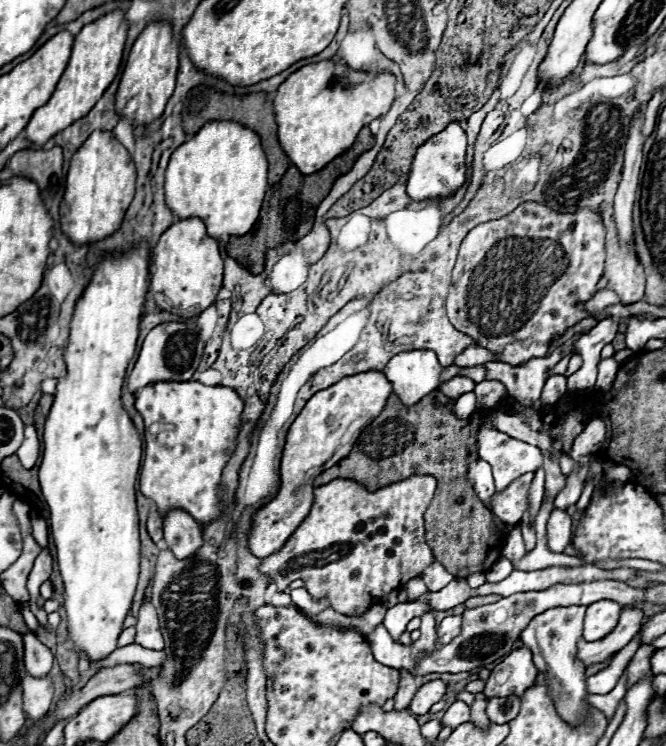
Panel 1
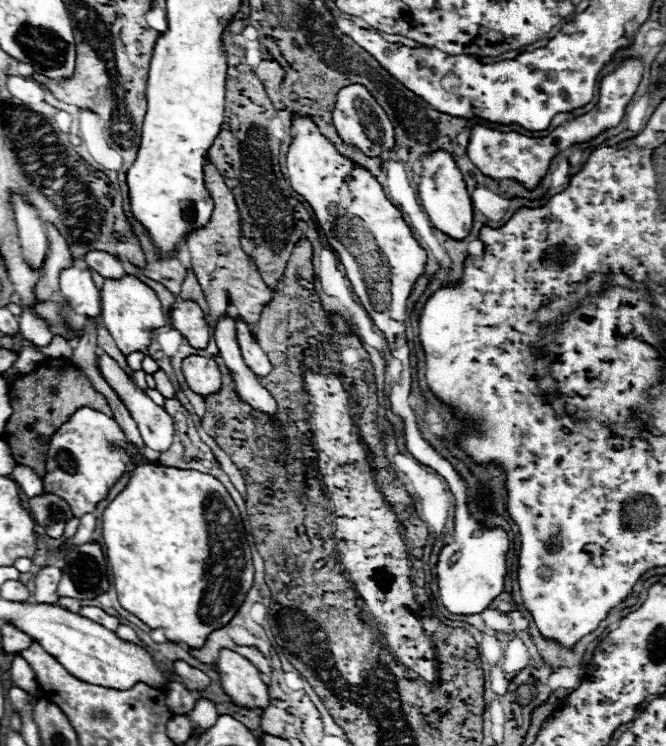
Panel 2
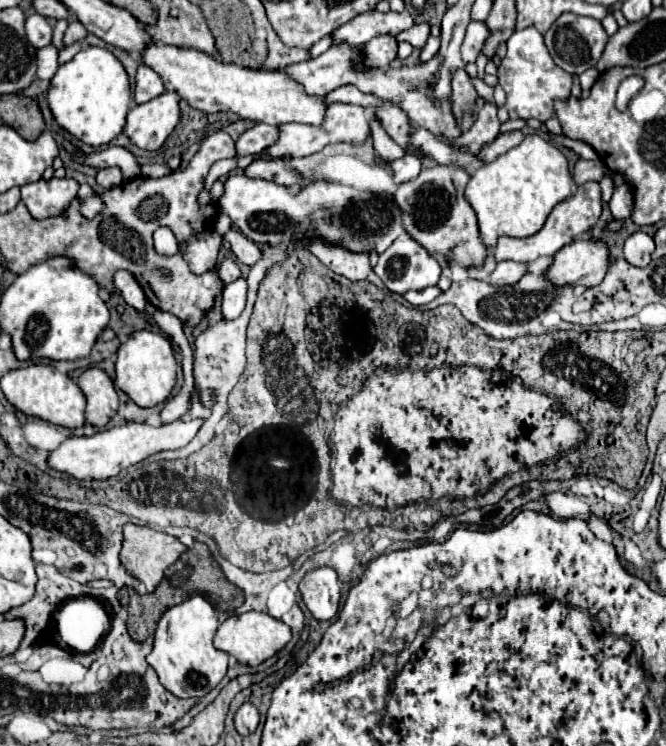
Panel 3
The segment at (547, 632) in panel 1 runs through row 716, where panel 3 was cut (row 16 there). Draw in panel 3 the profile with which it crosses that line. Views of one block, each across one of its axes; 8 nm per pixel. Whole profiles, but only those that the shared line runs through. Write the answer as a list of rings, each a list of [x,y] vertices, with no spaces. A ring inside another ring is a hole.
[[[562,14],[552,28],[544,34],[544,42],[548,46],[550,56],[554,58],[554,62],[564,68],[570,74],[582,74],[584,70],[596,66],[596,62],[600,60],[604,46],[608,42],[608,34],[604,32],[600,20],[594,18],[584,18],[584,16],[576,16],[576,14]]]

